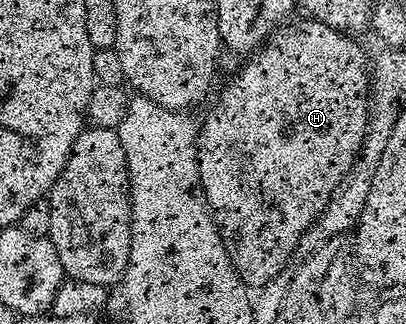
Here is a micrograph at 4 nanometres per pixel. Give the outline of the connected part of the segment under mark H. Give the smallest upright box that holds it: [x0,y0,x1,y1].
[197,20,371,288]

